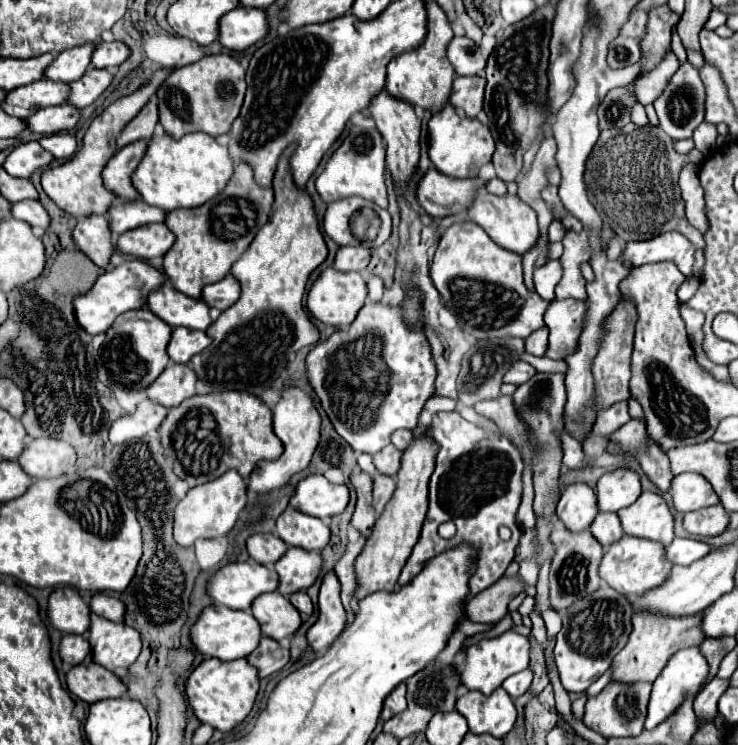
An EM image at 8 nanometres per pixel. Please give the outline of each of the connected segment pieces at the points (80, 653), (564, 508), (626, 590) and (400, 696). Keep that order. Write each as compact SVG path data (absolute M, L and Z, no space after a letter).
M65 634L59 646L61 660L67 664L81 664L91 652L91 646L85 636L75 636L75 634Z
M577 482L577 484L569 484L561 492L561 498L557 504L557 516L561 518L567 530L571 532L587 530L597 514L599 514L597 494L591 486Z
M623 536L621 540L613 542L599 566L599 576L615 590L629 598L639 598L643 592L661 586L671 572L671 564L665 558L663 546L653 542L653 540L643 540L637 536Z
M399 684L383 702L383 712L381 712L381 718L383 720L389 720L391 716L403 712L407 708L407 702L405 702L405 684Z

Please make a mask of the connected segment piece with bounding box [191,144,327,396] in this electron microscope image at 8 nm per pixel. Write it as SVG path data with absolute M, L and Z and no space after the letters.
M289 144L283 156L279 158L277 172L273 176L275 204L269 222L257 232L251 246L231 268L231 274L241 282L241 298L231 308L227 308L219 316L219 320L215 320L209 326L207 336L213 340L211 346L191 360L191 368L197 372L199 380L209 384L213 390L217 390L217 372L219 372L219 390L243 390L253 396L261 396L263 390L271 388L273 380L279 378L281 370L287 366L287 362L295 356L297 350L319 340L317 328L313 326L303 308L303 294L309 274L327 258L327 246L319 232L317 212L309 192L297 188L297 184L293 182L293 174L289 168L289 158L293 150L295 144Z

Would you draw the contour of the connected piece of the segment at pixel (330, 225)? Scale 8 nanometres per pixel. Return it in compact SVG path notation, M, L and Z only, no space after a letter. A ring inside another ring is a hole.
M345 198L345 200L337 200L329 204L323 218L323 228L327 236L339 246L363 246L363 242L351 234L349 218L355 210L365 206L371 206L371 204L365 202L363 198Z

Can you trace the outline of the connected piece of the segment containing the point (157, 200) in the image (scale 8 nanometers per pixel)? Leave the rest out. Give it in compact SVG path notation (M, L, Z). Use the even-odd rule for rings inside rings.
M203 132L185 134L181 140L173 140L169 134L151 138L149 148L133 174L133 184L141 198L165 212L175 208L197 208L209 198L217 196L233 176L235 162L229 158L227 146L221 146Z

